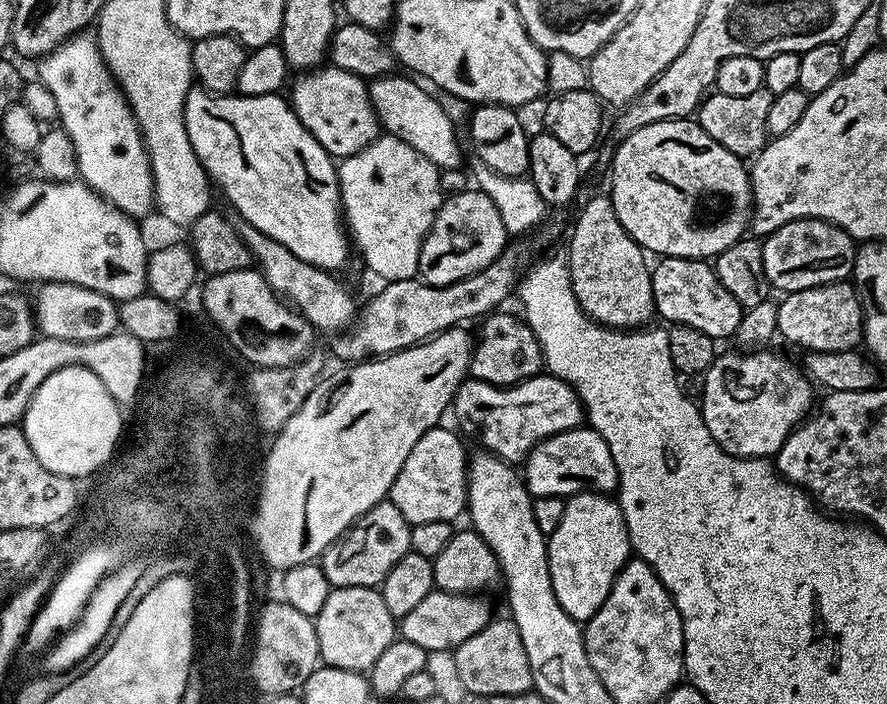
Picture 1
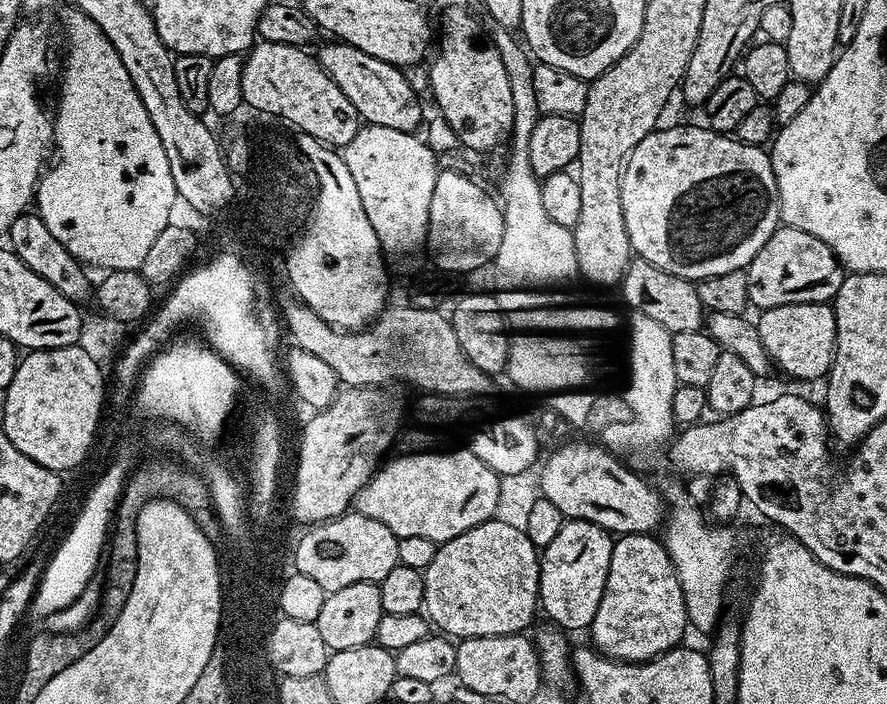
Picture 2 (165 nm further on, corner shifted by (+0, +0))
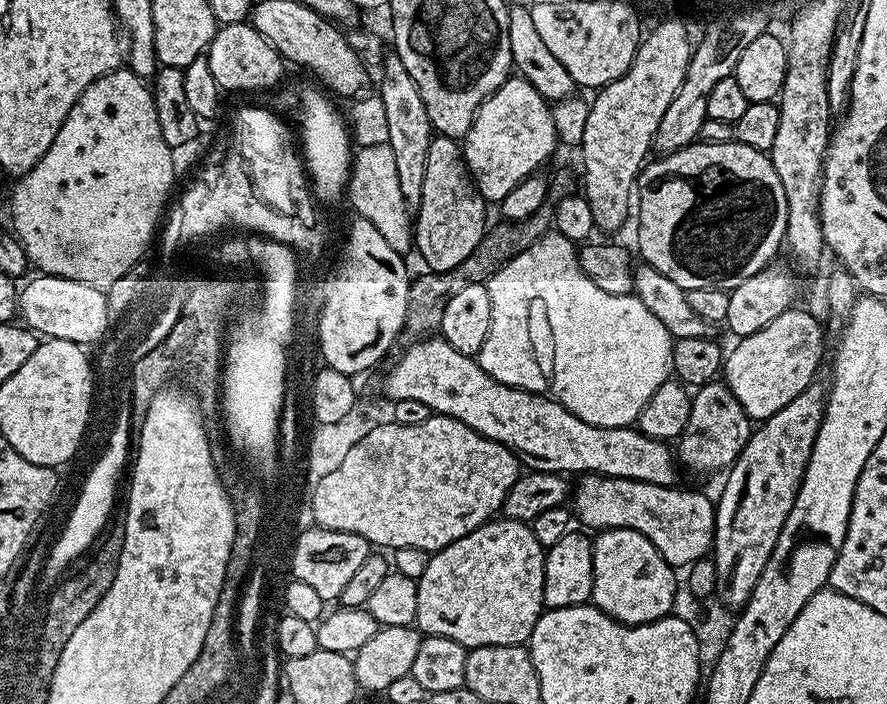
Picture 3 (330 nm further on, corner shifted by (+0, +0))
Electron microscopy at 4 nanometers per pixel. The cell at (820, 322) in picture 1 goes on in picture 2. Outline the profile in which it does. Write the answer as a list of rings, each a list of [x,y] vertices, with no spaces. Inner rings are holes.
[[[787,304],[765,308],[759,313],[760,341],[773,365],[796,380],[827,377],[836,351],[836,309],[826,304]]]

